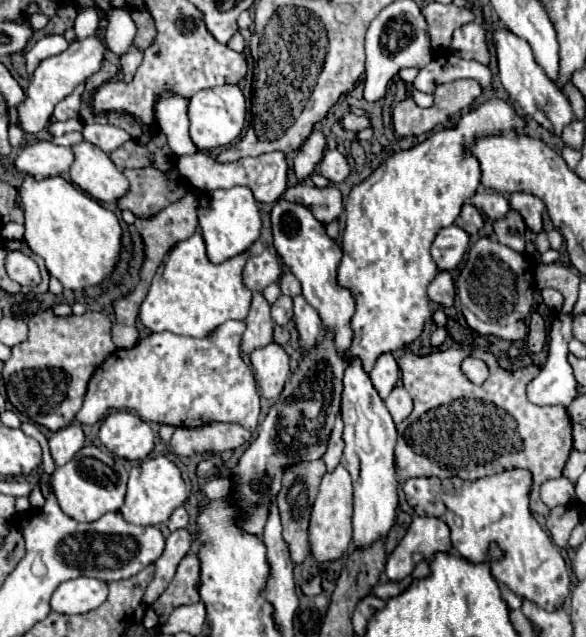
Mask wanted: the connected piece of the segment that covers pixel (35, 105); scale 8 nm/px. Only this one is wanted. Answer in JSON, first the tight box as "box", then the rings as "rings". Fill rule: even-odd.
{"box":[18,16,108,134],"rings":[[[102,16],[100,18],[100,26],[98,26],[98,32],[94,36],[88,36],[84,40],[74,40],[68,50],[64,50],[62,54],[58,56],[52,56],[52,58],[46,58],[40,62],[40,66],[36,68],[34,76],[32,76],[32,82],[28,86],[28,92],[26,92],[26,100],[18,106],[18,112],[20,112],[20,126],[30,132],[30,134],[36,134],[40,130],[44,130],[44,126],[48,124],[50,116],[52,116],[52,110],[54,106],[64,100],[68,94],[72,94],[72,90],[86,82],[92,74],[96,74],[100,68],[102,68],[102,62],[104,62],[104,54],[106,54],[106,46],[104,46],[104,40],[100,38],[106,30],[106,24],[108,24],[108,18]]]}

